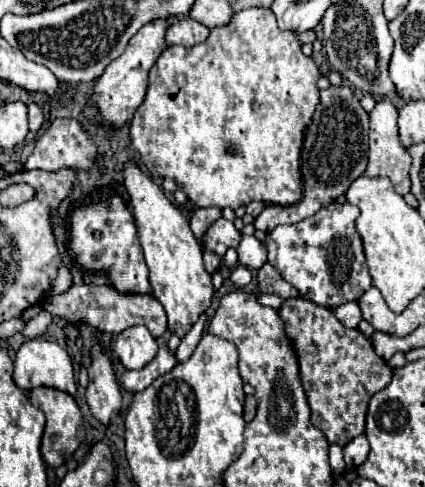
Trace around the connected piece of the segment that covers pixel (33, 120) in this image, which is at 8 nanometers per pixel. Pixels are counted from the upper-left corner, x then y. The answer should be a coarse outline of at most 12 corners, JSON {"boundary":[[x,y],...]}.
{"boundary":[[35,102],[29,104],[29,130],[37,134],[43,112]]}

